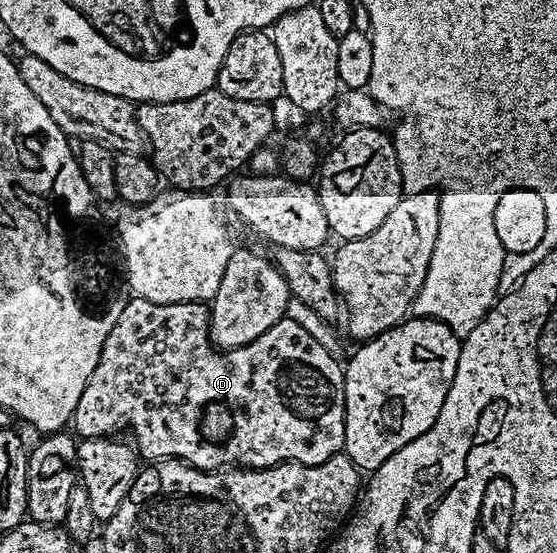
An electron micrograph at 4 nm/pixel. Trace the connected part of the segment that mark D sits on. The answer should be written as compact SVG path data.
M138 298L138 367L136 365L126 367L128 365L126 359L108 357L108 347L102 347L98 358L102 371L92 369L92 377L88 377L88 385L84 385L84 393L80 393L80 401L76 401L72 420L73 434L79 440L104 439L117 436L119 434L117 431L122 431L126 426L130 426L130 431L134 434L133 446L143 460L145 460L144 458L146 461L176 459L189 463L198 471L211 473L233 468L235 464L246 469L261 469L276 467L279 463L303 463L305 467L311 467L328 462L332 456L339 454L346 445L346 376L344 367L341 362L338 364L334 360L333 353L304 324L297 323L296 320L290 318L283 317L258 339L252 340L250 344L223 353L210 340L211 312L205 302L156 304L155 301Z

